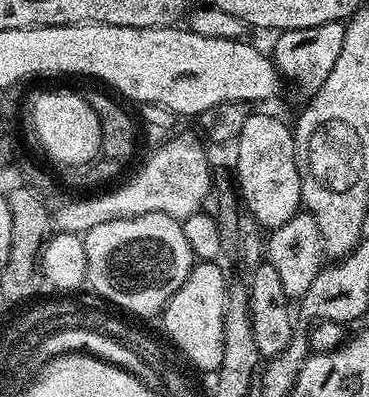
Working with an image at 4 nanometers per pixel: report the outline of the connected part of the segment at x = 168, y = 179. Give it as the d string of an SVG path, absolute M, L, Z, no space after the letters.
M184 133L173 141L165 143L148 157L148 162L129 179L125 185L117 184L117 189L92 195L80 195L77 201L68 201L60 210L55 210L54 225L61 233L86 234L98 223L117 221L123 217L137 217L147 213L161 213L183 219L201 212L204 200L212 189L212 169L208 166L208 153L196 137Z

